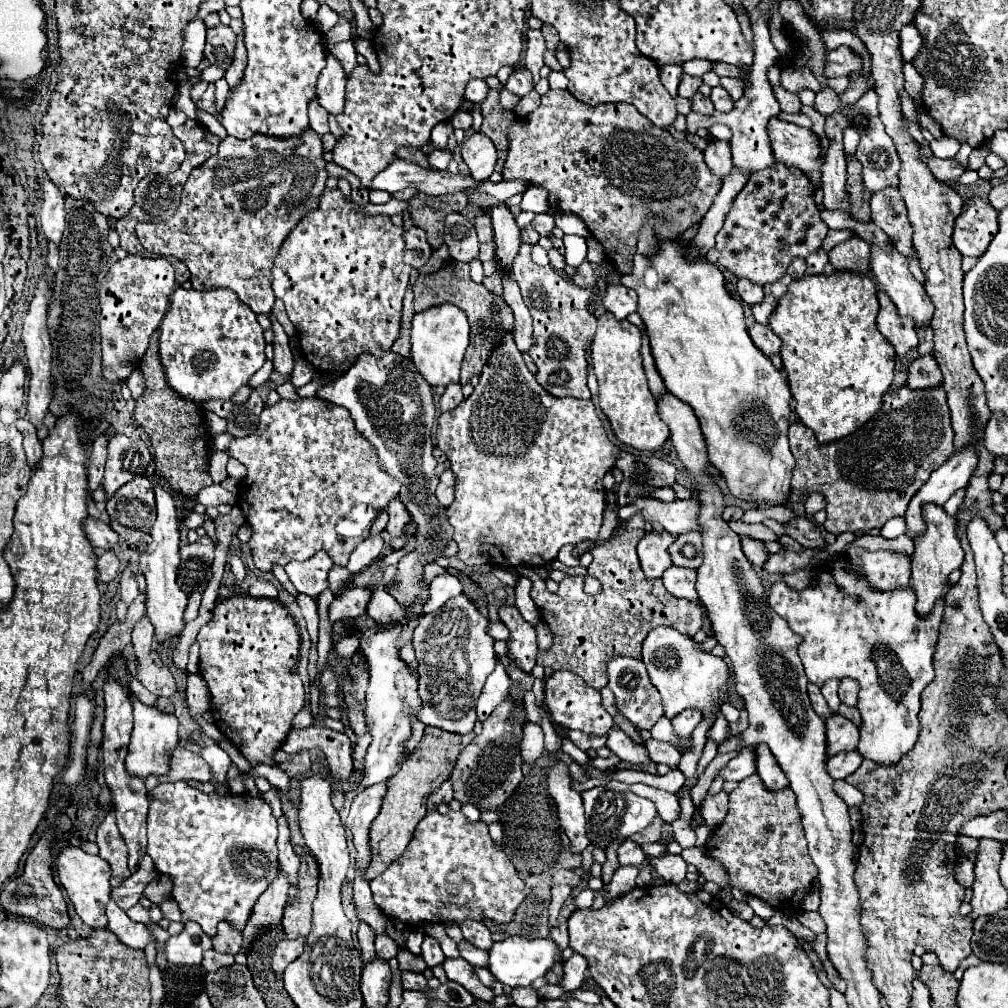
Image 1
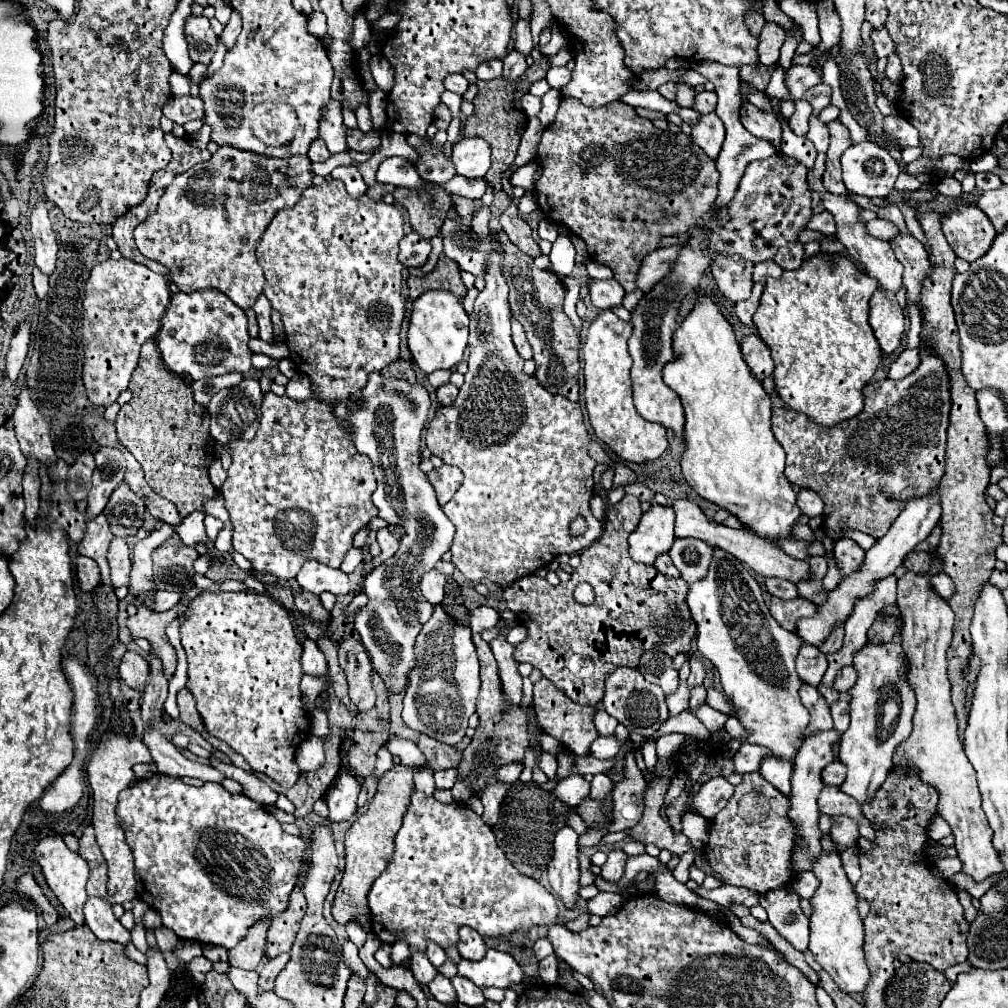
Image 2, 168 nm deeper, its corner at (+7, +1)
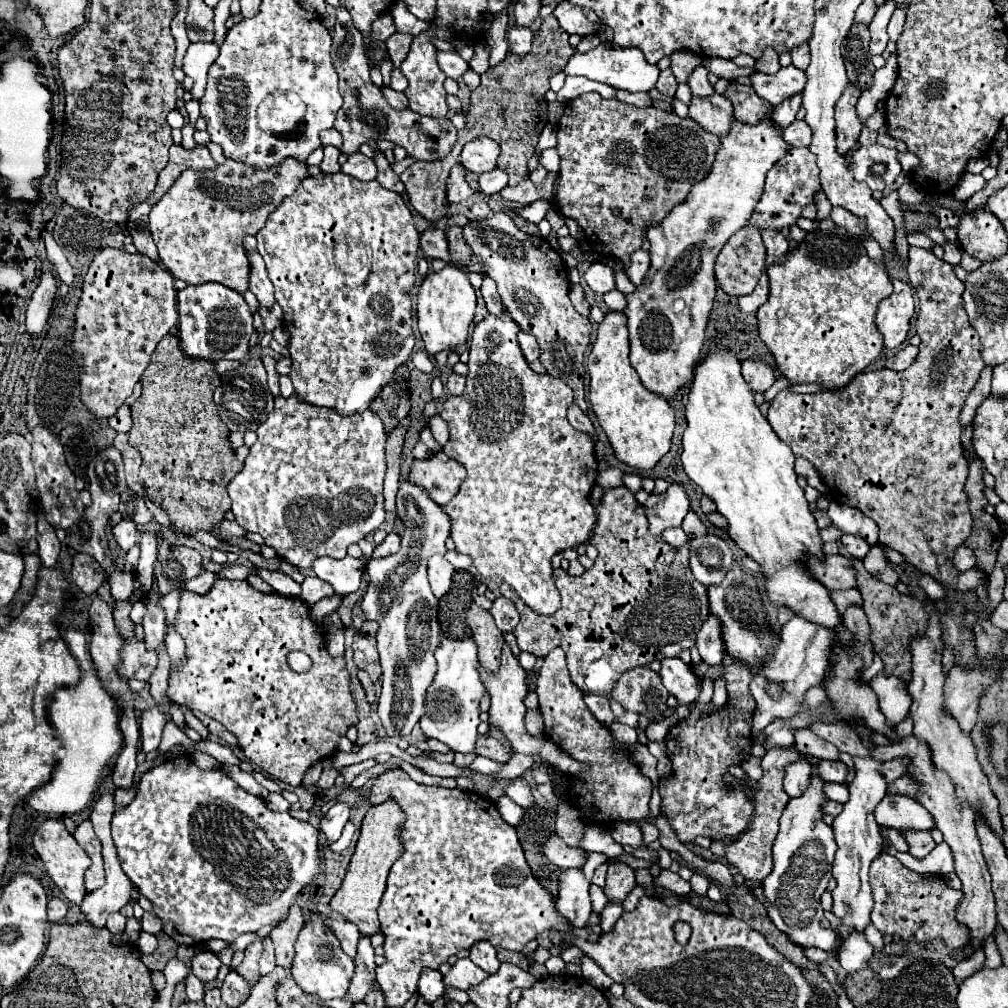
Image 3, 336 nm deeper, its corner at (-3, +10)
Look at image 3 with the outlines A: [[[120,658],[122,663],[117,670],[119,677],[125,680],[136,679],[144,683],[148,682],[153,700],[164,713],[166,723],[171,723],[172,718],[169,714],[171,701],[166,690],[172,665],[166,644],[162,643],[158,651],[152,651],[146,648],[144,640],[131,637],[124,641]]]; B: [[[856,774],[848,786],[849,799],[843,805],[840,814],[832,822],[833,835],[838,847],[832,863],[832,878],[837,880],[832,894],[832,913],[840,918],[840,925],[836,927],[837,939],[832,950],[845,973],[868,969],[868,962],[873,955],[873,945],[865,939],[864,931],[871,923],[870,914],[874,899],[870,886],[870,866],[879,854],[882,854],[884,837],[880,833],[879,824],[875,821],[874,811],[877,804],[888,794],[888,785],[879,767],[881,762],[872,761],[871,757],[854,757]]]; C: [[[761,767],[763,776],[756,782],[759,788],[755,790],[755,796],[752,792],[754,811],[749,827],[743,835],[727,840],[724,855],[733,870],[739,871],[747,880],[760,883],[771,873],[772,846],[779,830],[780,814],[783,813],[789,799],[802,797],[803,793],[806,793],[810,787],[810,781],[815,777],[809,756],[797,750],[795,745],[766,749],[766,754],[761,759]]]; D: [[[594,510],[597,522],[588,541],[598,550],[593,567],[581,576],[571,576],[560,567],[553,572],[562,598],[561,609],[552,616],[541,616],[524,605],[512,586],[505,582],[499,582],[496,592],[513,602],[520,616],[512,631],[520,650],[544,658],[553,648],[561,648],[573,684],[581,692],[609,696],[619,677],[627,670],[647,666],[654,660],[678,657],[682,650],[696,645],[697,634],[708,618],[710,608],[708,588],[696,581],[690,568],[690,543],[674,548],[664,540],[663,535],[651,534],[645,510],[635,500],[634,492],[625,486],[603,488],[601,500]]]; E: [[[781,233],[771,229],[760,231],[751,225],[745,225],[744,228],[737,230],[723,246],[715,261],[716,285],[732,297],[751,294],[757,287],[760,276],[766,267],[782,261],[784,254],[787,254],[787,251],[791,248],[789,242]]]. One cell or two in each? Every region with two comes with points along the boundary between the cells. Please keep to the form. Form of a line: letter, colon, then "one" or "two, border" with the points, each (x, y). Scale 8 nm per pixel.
A: two, border (156, 651), (157, 665), (150, 674), (148, 681)
B: two, border (863, 933), (858, 931), (851, 932), (837, 949), (836, 956)
C: two, border (808, 759), (804, 758), (793, 761), (785, 769), (782, 787), (790, 798)
D: one
E: two, border (761, 231), (760, 236), (765, 247), (766, 266)

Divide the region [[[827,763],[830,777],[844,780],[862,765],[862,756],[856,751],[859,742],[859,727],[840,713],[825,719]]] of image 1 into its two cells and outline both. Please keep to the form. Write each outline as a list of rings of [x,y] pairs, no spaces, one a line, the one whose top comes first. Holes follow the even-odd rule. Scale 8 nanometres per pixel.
[[[840,713],[825,719],[827,759],[842,752],[856,750],[859,742],[859,727]]]
[[[856,750],[842,752],[830,759],[827,759],[826,768],[830,777],[835,780],[844,780],[850,774],[854,774],[862,765],[862,756]]]

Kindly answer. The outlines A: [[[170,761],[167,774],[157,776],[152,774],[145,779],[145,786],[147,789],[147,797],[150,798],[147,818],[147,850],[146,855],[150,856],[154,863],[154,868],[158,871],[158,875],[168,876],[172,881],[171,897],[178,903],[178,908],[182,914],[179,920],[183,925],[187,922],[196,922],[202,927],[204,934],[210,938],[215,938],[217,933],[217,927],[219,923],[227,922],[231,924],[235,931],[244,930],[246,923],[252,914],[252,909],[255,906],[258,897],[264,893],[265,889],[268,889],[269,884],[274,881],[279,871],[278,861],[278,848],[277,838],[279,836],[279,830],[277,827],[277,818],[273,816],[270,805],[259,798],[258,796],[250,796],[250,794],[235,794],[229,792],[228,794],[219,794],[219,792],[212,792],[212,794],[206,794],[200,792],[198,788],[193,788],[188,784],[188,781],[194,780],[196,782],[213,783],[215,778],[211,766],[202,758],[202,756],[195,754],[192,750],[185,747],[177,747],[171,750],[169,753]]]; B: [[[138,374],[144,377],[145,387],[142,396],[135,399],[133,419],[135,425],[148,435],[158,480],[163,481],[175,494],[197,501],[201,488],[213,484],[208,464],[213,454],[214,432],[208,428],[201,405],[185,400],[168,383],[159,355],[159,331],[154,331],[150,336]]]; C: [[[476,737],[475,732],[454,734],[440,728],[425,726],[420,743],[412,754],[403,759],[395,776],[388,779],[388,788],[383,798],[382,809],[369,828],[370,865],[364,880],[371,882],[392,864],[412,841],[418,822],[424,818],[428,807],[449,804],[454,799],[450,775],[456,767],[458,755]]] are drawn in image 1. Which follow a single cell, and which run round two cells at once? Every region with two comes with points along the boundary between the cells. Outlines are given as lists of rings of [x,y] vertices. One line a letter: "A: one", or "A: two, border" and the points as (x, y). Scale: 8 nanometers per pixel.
A: two, border (187, 781), (179, 780), (157, 783), (147, 791)
B: one
C: two, border (448, 780), (446, 779), (427, 798), (428, 806)

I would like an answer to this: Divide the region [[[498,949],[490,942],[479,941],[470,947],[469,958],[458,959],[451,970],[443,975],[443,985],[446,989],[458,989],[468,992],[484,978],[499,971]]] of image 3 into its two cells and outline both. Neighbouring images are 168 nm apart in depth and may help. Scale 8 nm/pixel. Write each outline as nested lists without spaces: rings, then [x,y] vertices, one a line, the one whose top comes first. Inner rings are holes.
[[[479,941],[474,946],[471,946],[469,959],[489,976],[499,971],[498,949],[495,949],[490,942]]]
[[[468,957],[458,959],[451,966],[451,970],[443,975],[443,985],[446,989],[458,989],[468,992],[476,984],[480,984],[488,974],[480,970]]]

